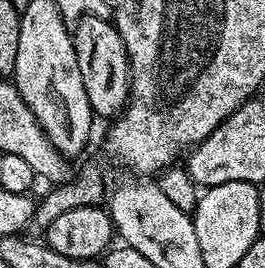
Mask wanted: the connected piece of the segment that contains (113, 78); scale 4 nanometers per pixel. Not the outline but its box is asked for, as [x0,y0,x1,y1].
[72,16,132,118]

